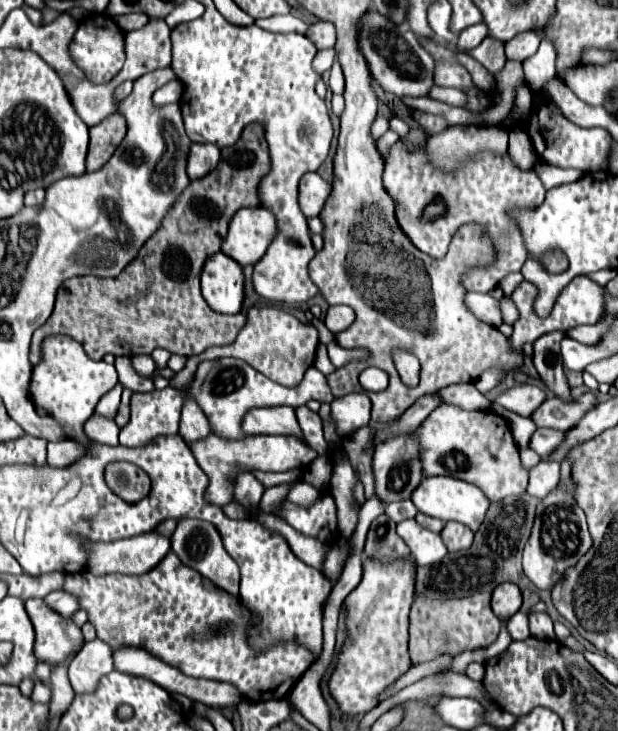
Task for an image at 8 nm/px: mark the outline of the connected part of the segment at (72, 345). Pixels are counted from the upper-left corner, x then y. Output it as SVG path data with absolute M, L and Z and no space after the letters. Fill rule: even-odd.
M67 335L45 337L41 351L41 361L33 365L33 377L29 383L31 401L45 409L47 415L61 421L61 427L71 441L87 441L87 435L83 433L83 419L89 419L99 403L99 397L117 385L115 367L107 365L105 361L89 359L83 347L79 347L79 343Z

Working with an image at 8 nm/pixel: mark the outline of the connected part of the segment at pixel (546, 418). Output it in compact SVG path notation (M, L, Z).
M585 393L581 395L579 401L571 401L571 403L565 403L557 397L549 397L531 413L531 419L537 427L567 431L593 407L595 407L593 393Z

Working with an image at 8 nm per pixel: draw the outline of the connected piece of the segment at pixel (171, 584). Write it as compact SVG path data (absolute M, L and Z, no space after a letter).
M173 551L153 567L149 573L143 575L121 575L109 573L109 577L97 577L89 571L69 573L65 575L65 593L73 593L77 601L81 601L81 609L87 611L89 623L97 629L97 637L117 649L121 645L133 645L149 651L153 657L177 667L181 673L197 679L215 679L233 683L241 695L249 701L269 701L269 699L285 699L295 685L295 681L305 673L309 667L311 655L307 649L301 649L293 643L283 643L269 649L265 655L255 653L245 643L245 633L251 625L249 613L241 607L241 601L227 591L215 587L195 569L183 565Z

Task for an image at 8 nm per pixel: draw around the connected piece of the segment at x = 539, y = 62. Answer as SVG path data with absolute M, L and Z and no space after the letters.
M541 41L537 53L523 61L525 83L533 93L541 93L547 81L555 77L555 49L551 41Z

